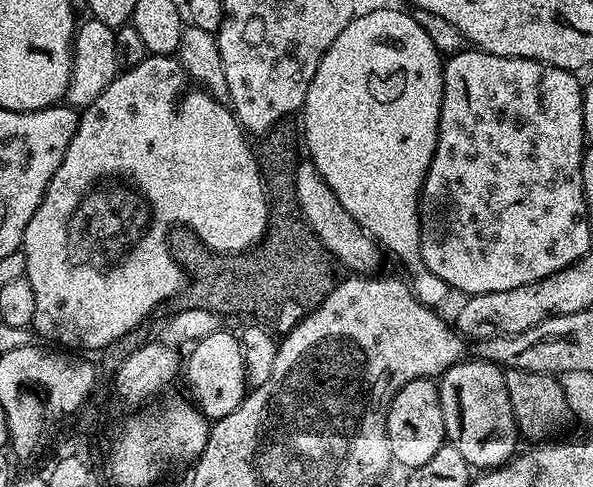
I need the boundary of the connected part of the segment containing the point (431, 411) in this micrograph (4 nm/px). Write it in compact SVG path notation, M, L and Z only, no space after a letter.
M416 377L406 383L406 387L398 391L398 395L394 395L388 408L386 435L390 439L393 462L397 466L405 465L405 470L408 471L422 467L422 463L427 463L445 445L440 387L435 380Z

